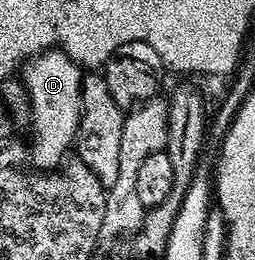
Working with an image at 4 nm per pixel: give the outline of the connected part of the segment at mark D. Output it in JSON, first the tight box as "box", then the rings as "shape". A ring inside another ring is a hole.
{"box":[22,47,81,170],"shape":[[[59,47],[50,48],[31,56],[22,65],[22,83],[32,107],[32,164],[36,170],[55,170],[65,163],[70,149],[76,143],[76,131],[80,125],[81,65],[61,52]]]}

